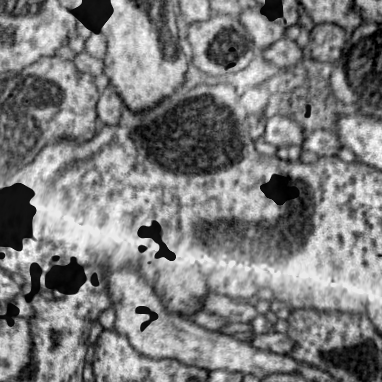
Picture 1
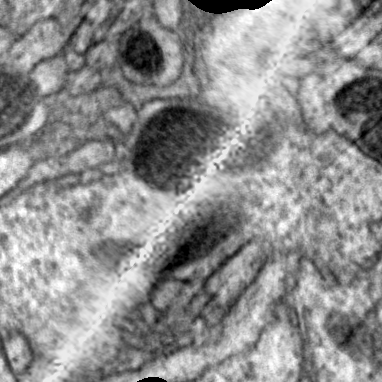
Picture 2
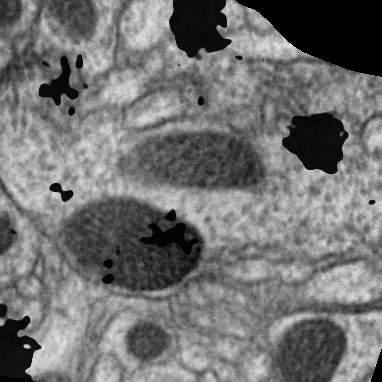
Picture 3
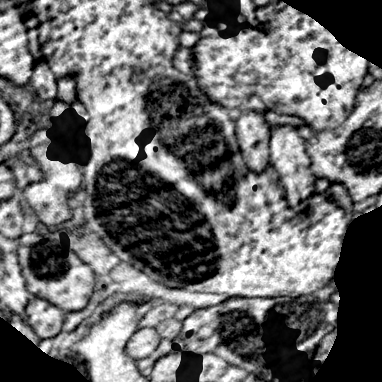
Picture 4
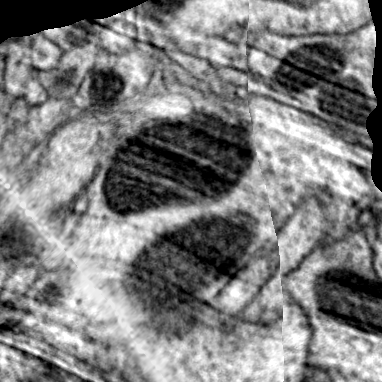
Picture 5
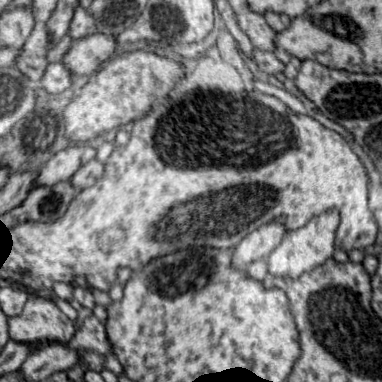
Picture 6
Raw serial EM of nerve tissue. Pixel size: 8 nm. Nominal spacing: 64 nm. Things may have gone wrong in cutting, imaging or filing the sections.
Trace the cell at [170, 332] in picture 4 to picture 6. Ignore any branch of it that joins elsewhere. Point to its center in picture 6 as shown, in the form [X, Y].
[267, 62]

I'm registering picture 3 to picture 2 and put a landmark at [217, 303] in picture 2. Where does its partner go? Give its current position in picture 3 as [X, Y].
[195, 87]

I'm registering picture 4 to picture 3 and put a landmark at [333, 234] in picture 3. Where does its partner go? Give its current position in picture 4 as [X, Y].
[60, 41]

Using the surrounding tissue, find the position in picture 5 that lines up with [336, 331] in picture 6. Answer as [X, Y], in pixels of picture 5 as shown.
[344, 300]

